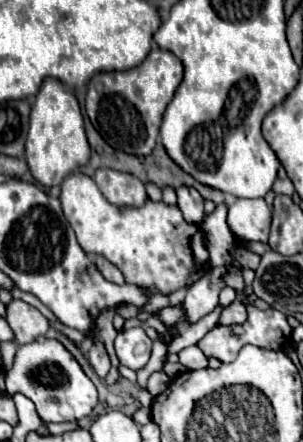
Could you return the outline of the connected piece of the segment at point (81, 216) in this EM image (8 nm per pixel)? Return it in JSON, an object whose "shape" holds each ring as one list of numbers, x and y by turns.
{"shape":[[74,172,64,178,60,202,62,202,66,220,70,222,72,230,76,232,78,244,88,254,102,254,104,258,108,258,114,266,118,266,120,272,124,272,124,278,128,284,144,286,144,288,148,288,150,294,158,294,158,292,170,294,170,292,178,290,180,286,196,282,208,268,208,250,204,244,204,230,196,224,188,224,176,206,166,206,164,202,156,204,156,202,148,200,142,208,118,210,102,196,96,182,82,172]]}

